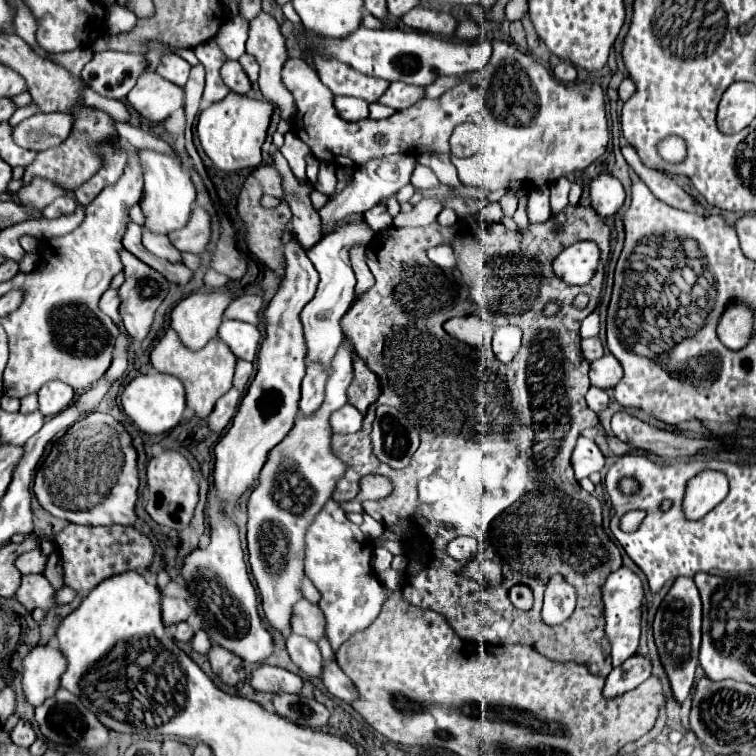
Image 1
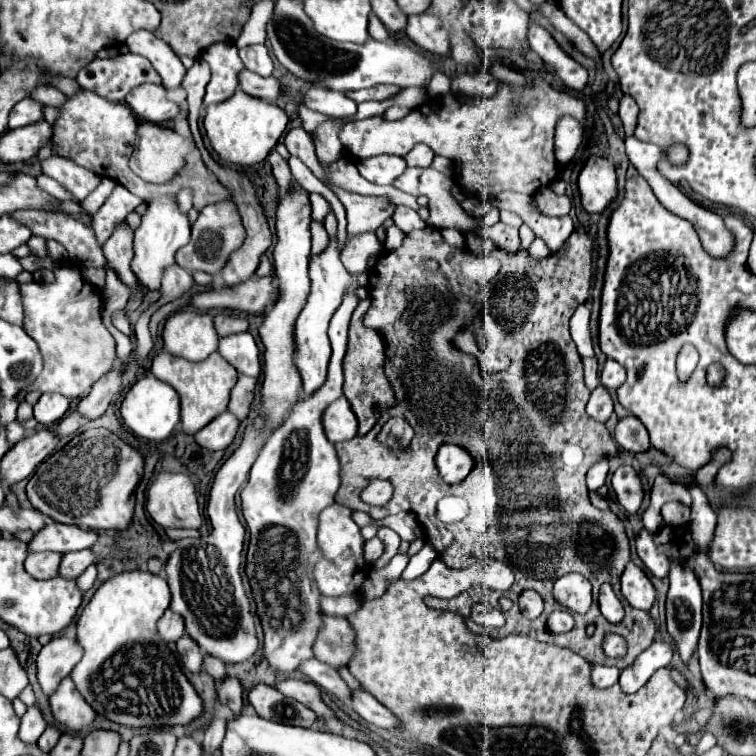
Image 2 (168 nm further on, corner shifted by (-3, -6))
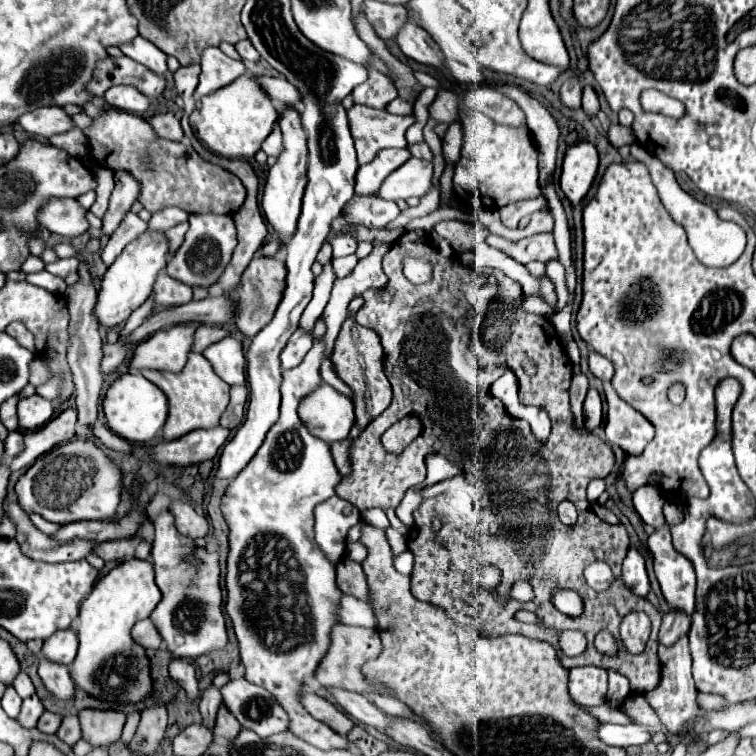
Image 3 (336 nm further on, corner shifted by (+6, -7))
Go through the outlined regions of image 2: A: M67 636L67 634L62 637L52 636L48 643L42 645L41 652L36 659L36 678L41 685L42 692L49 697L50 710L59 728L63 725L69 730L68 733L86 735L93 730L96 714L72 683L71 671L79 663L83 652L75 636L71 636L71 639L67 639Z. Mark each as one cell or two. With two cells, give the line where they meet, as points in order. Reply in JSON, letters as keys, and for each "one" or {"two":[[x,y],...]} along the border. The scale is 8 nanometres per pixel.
{"A":{"two":[[69,676],[56,687],[50,697]]}}

